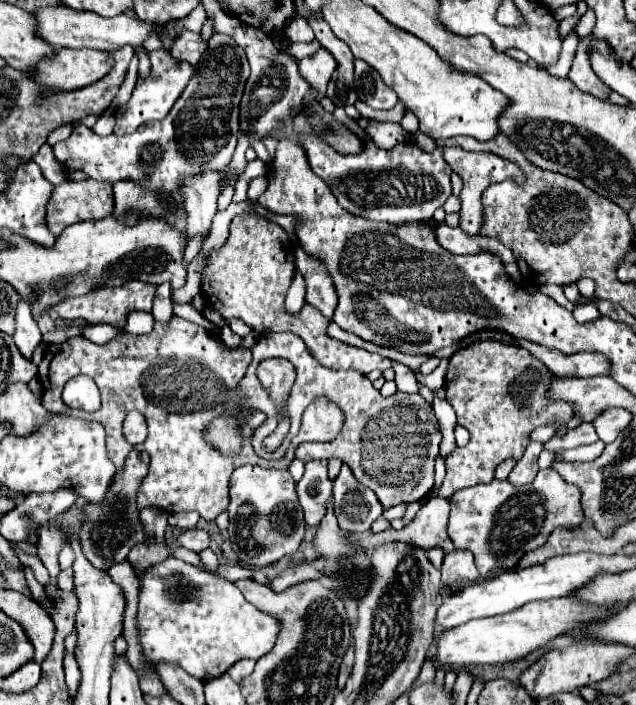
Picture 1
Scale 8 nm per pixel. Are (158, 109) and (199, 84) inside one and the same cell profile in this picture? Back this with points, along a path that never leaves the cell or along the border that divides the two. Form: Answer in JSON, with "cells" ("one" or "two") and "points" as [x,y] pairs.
{"cells":"two","points":[[138,128],[166,118],[174,104],[177,103],[178,98],[182,95],[182,92],[186,89],[190,78],[194,75],[194,67]]}

